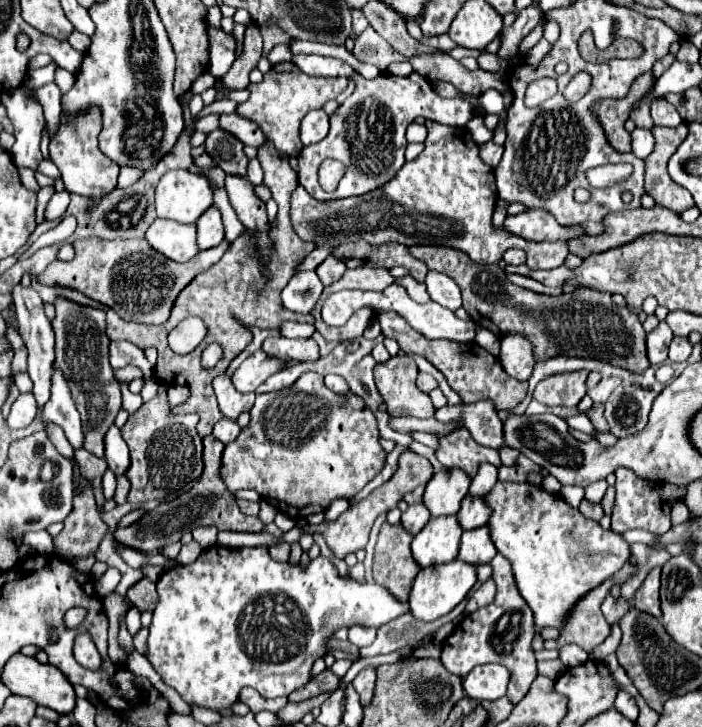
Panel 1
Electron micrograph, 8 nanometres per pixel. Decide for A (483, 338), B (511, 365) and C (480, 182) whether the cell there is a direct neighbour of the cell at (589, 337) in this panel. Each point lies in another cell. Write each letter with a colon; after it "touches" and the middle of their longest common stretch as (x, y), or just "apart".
A: touches (488, 329)
B: touches (527, 338)
C: touches (457, 250)

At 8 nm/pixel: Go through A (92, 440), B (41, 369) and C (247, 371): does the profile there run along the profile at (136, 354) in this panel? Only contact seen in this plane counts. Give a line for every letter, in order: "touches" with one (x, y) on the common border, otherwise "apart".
A: touches (109, 356)
B: apart
C: apart

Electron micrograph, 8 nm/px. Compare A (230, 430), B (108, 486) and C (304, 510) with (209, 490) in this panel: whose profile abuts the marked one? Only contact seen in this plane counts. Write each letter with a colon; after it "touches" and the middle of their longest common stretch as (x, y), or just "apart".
A: touches (217, 439)
B: apart
C: touches (219, 473)

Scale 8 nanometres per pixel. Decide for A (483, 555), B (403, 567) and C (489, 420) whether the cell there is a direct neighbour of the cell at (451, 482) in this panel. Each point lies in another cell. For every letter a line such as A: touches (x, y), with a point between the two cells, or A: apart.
A: apart
B: apart
C: apart

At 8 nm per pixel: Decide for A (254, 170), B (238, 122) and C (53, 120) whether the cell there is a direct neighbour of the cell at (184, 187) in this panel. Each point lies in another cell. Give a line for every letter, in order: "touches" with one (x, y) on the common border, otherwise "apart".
A: apart
B: apart
C: apart

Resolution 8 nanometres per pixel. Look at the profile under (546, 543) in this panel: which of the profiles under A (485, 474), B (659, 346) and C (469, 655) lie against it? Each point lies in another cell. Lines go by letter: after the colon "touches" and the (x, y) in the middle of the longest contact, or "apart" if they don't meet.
A: touches (491, 489)
B: apart
C: touches (518, 590)

